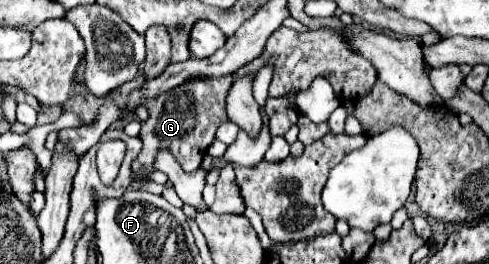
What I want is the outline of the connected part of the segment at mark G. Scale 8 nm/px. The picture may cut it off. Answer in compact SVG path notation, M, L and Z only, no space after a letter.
M219 76L213 80L191 80L175 90L169 90L167 94L145 102L151 114L145 122L141 122L139 138L143 142L143 148L131 164L137 182L147 180L155 172L153 164L159 150L169 150L185 172L193 172L201 166L207 148L215 140L217 128L229 122L229 116L225 112L225 98L229 94L231 84L233 76Z

